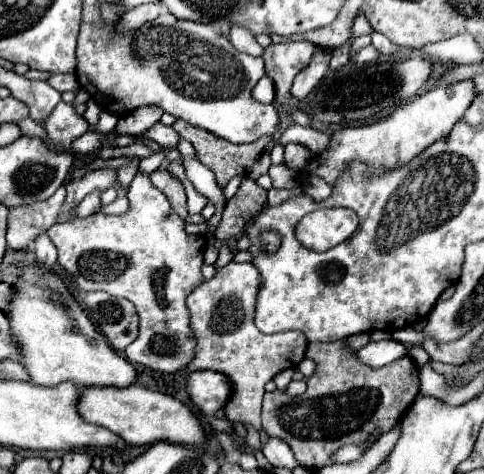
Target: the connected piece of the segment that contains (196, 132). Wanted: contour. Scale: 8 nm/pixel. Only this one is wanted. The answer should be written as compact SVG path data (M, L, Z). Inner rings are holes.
M176 120L176 122L174 122L174 130L180 132L180 136L193 145L194 150L196 150L196 160L214 172L218 186L226 186L226 184L228 184L234 176L238 176L238 174L248 174L250 168L252 168L252 164L254 164L254 162L260 158L260 154L264 152L266 144L272 142L272 136L262 136L262 138L258 138L256 142L236 144L235 148L235 144L223 138L218 138L218 136L214 136L212 132L206 132L204 128L192 126L192 124L184 122L184 120Z

